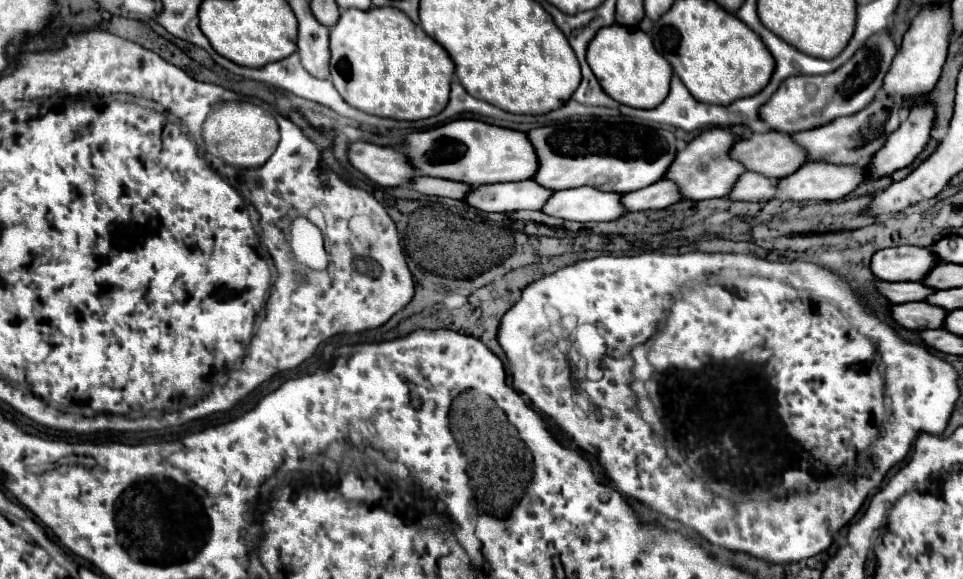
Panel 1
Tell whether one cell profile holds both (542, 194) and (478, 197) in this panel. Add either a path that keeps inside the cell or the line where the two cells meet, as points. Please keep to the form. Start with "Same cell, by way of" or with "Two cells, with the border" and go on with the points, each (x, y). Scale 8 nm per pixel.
Same cell, by way of (481, 193)

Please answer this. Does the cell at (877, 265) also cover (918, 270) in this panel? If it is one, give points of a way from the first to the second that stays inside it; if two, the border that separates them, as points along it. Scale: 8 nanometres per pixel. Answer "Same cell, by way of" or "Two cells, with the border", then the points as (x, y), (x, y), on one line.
Same cell, by way of (898, 269)

